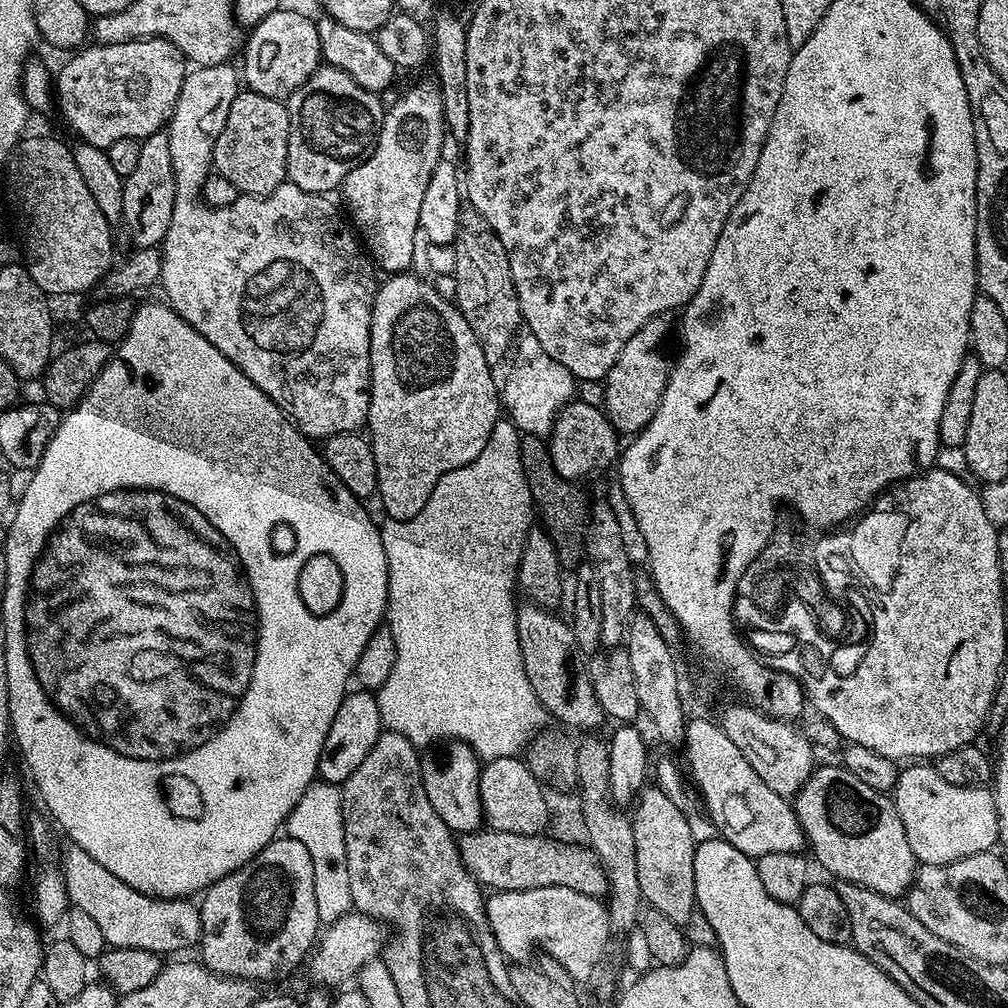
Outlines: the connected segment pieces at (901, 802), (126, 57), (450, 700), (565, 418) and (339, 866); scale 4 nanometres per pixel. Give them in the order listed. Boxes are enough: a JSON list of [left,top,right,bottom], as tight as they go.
[[894,762,1000,864],[54,36,186,150],[375,418,546,762],[547,398,622,482],[286,778,353,926]]

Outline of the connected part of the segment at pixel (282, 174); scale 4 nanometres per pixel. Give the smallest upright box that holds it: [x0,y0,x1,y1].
[212,90,290,196]

